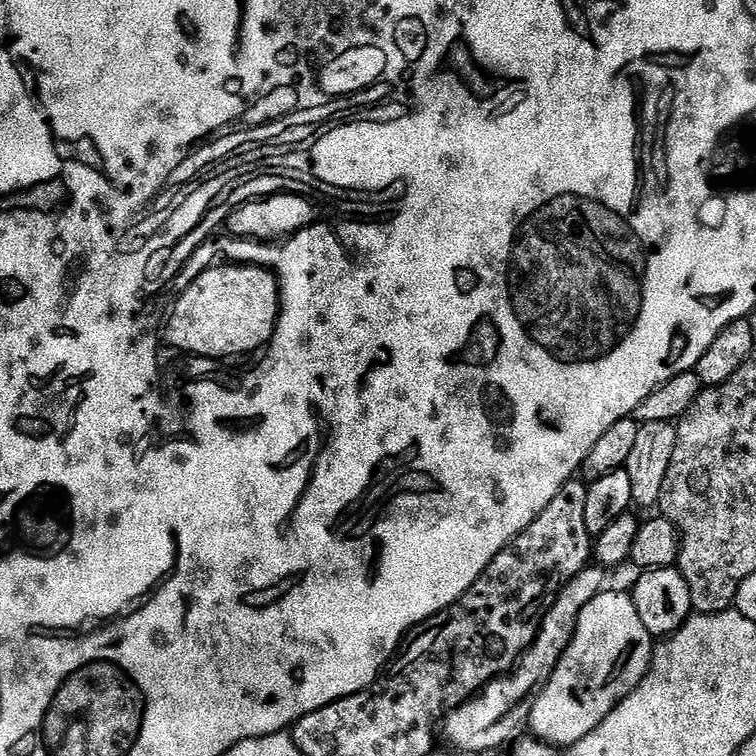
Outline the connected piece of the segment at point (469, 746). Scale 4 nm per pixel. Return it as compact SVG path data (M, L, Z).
M589 566L566 582L544 615L534 642L522 653L511 673L492 680L456 711L448 713L442 724L443 743L445 740L460 752L492 752L503 744L511 745L525 731L530 701L543 689L550 674L554 674L566 646L570 646L582 610L599 592L605 591L604 575L603 567Z

